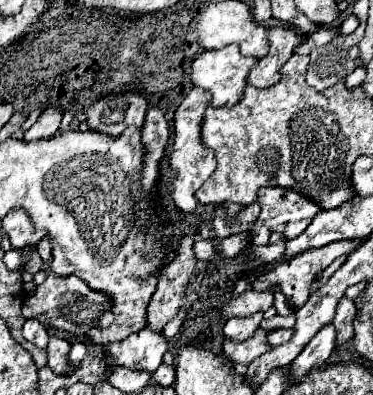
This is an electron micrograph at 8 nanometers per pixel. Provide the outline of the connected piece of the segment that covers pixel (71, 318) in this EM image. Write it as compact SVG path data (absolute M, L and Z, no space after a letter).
M48 273L48 279L36 287L36 293L28 297L22 305L22 315L24 317L34 317L38 321L50 321L56 329L68 331L72 335L88 335L92 327L108 327L112 323L112 299L104 295L102 291L92 291L80 277L68 275L60 277L56 273Z

